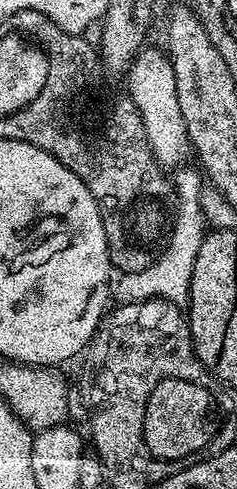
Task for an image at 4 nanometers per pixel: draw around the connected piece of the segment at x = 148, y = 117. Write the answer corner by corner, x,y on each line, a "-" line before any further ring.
146,46
138,52
137,59
130,64
127,79
129,79
127,95
133,99
143,118
143,126
147,130
147,138
155,158
162,168
176,169
182,163
180,160
185,156
185,148
187,152
189,136
185,133
183,114
179,110
179,98
175,90
175,70
172,62
162,49
160,52
157,48

